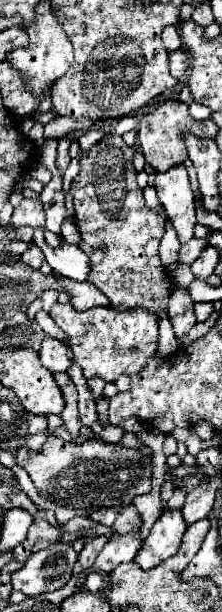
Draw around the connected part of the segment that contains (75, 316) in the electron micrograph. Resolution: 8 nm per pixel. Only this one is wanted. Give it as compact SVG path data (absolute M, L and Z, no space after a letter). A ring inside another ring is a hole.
M53 304L49 316L69 336L73 360L83 368L87 380L101 376L107 382L113 382L121 374L137 374L147 358L157 350L157 318L153 312L143 308L125 312L113 308L91 308L79 312L71 304Z

